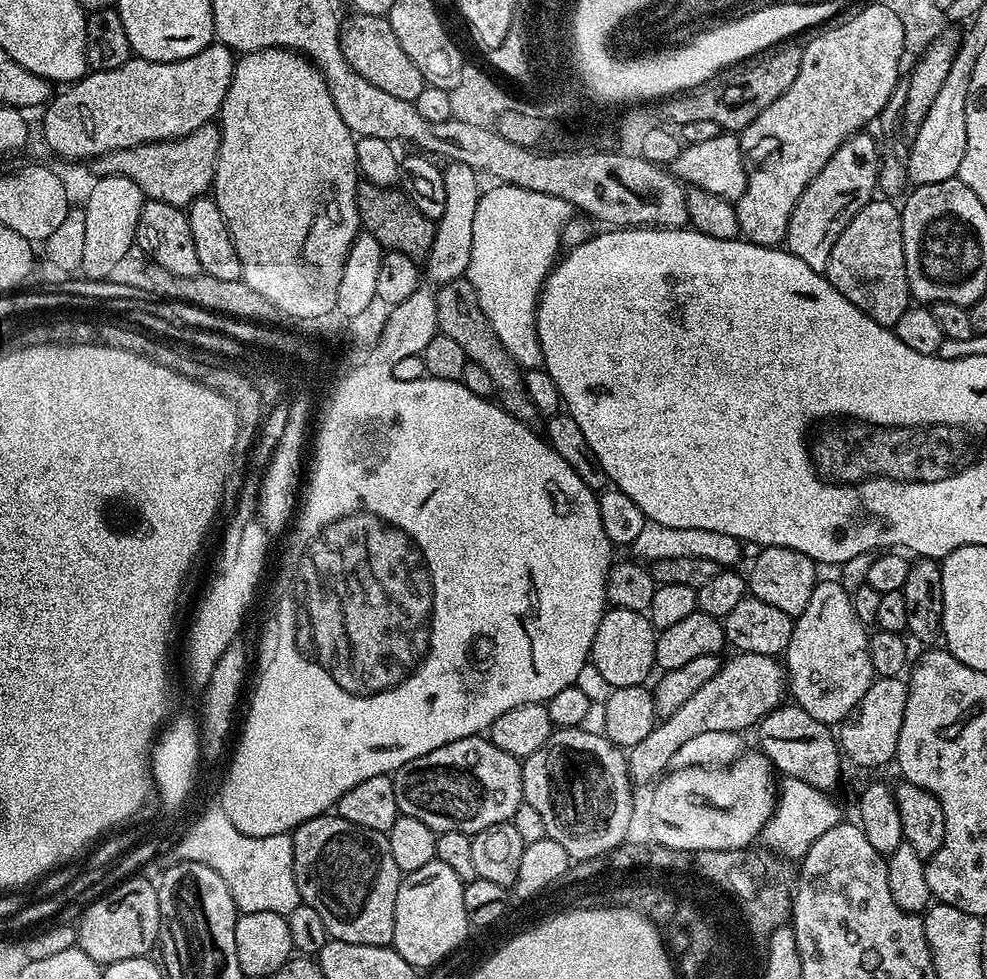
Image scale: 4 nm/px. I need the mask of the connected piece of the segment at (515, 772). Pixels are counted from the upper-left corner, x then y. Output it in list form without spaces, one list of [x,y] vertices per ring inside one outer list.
[[[484,734],[479,736],[467,736],[461,740],[450,742],[446,746],[438,746],[438,750],[430,750],[430,754],[422,754],[422,758],[414,758],[410,762],[406,762],[402,767],[391,773],[391,777],[394,782],[394,798],[398,798],[398,810],[401,814],[409,816],[410,818],[418,818],[418,822],[426,822],[426,826],[430,826],[433,832],[437,834],[449,832],[450,830],[475,834],[482,830],[486,830],[486,826],[507,824],[518,810],[518,806],[524,803],[521,761],[517,759],[517,757],[506,754],[506,750],[498,750],[498,746],[494,746],[494,742],[491,738]]]

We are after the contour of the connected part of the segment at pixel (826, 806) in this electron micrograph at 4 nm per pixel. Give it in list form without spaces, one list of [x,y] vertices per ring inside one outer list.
[[[785,779],[778,788],[776,809],[772,811],[772,817],[766,822],[762,833],[763,847],[769,853],[779,854],[792,862],[803,858],[810,846],[826,834],[826,830],[841,823],[840,808],[828,796],[831,795],[823,788],[815,788],[801,780]]]

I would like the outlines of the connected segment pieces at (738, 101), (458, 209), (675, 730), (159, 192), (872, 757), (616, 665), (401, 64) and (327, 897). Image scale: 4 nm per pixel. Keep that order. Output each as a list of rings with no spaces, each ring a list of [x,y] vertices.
[[[799,43],[776,44],[722,69],[708,83],[665,99],[659,105],[659,115],[672,126],[686,122],[718,122],[723,131],[739,134],[746,126],[750,126],[750,122],[754,122],[754,118],[758,118],[758,114],[762,114],[762,110],[766,110],[766,106],[770,106],[770,102],[782,98],[782,94],[790,90],[794,78],[798,78],[803,53]]]
[[[448,162],[443,165],[442,186],[446,186],[446,210],[442,210],[442,218],[435,221],[434,242],[426,257],[426,276],[427,279],[429,276],[433,280],[433,285],[439,286],[448,284],[451,280],[461,279],[468,271],[474,210],[478,210],[482,195],[480,183],[482,180],[477,172],[462,162]]]
[[[749,652],[732,654],[710,682],[705,682],[674,714],[663,717],[638,746],[627,749],[628,777],[633,785],[651,785],[672,764],[682,742],[690,742],[698,734],[711,734],[713,730],[747,733],[747,728],[755,729],[762,718],[781,707],[783,696],[786,696],[786,669],[777,657]]]
[[[215,123],[198,126],[190,134],[186,134],[177,140],[159,140],[153,144],[139,144],[126,150],[114,150],[110,154],[102,154],[91,161],[93,177],[101,176],[125,176],[132,182],[138,182],[138,186],[144,191],[145,197],[158,202],[170,202],[170,206],[178,206],[187,209],[200,196],[205,195],[212,187],[214,170],[218,162],[218,150],[220,149],[220,129]]]
[[[881,676],[873,680],[870,690],[862,694],[862,702],[845,718],[838,728],[838,743],[843,755],[860,768],[880,768],[896,759],[898,734],[906,714],[908,685],[900,676]]]
[[[609,607],[602,622],[598,622],[598,634],[594,634],[590,662],[611,688],[638,686],[647,681],[647,676],[656,668],[657,629],[643,612]]]
[[[365,12],[352,14],[349,20],[345,19],[340,25],[340,49],[346,62],[350,62],[352,69],[362,74],[366,82],[378,86],[378,90],[386,90],[386,94],[394,94],[394,98],[415,102],[426,87],[422,70],[418,70],[418,66],[410,62],[410,54],[402,50],[387,16]]]
[[[325,814],[302,822],[291,838],[301,901],[318,910],[329,937],[362,946],[389,947],[394,938],[394,906],[402,874],[394,854],[390,854],[387,835]]]

